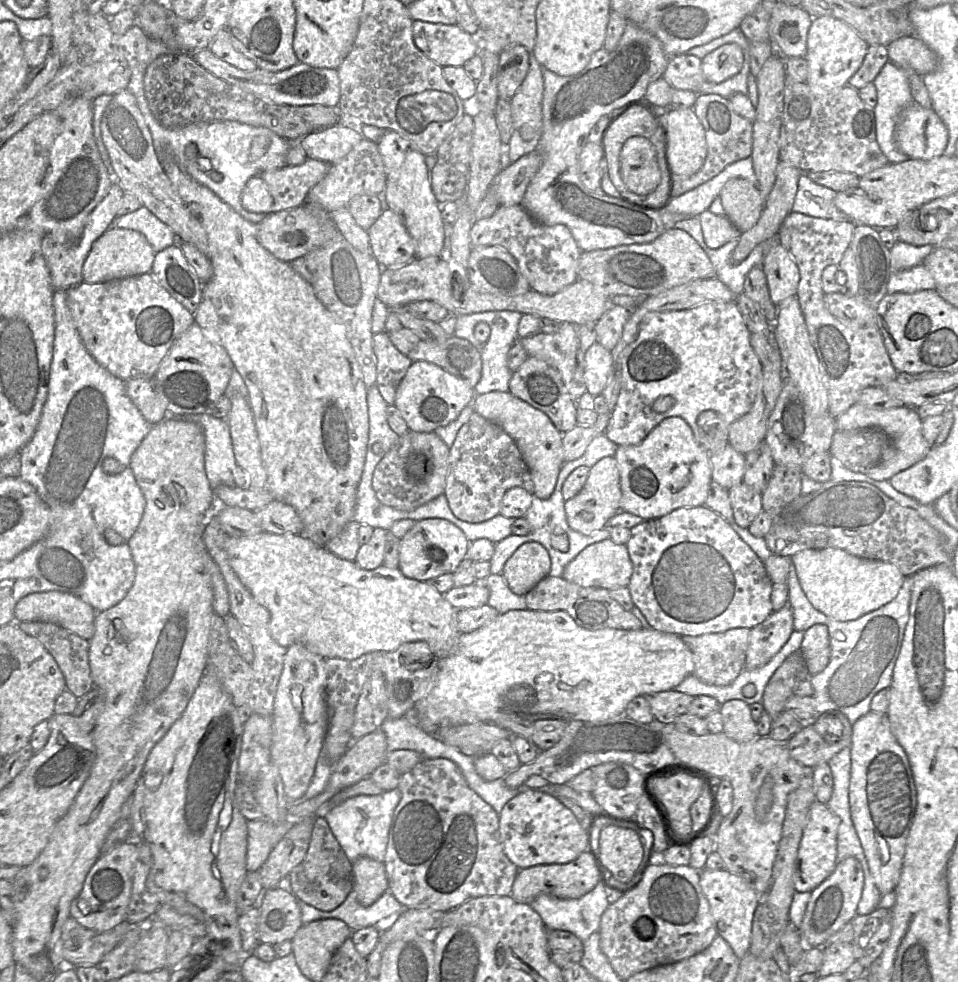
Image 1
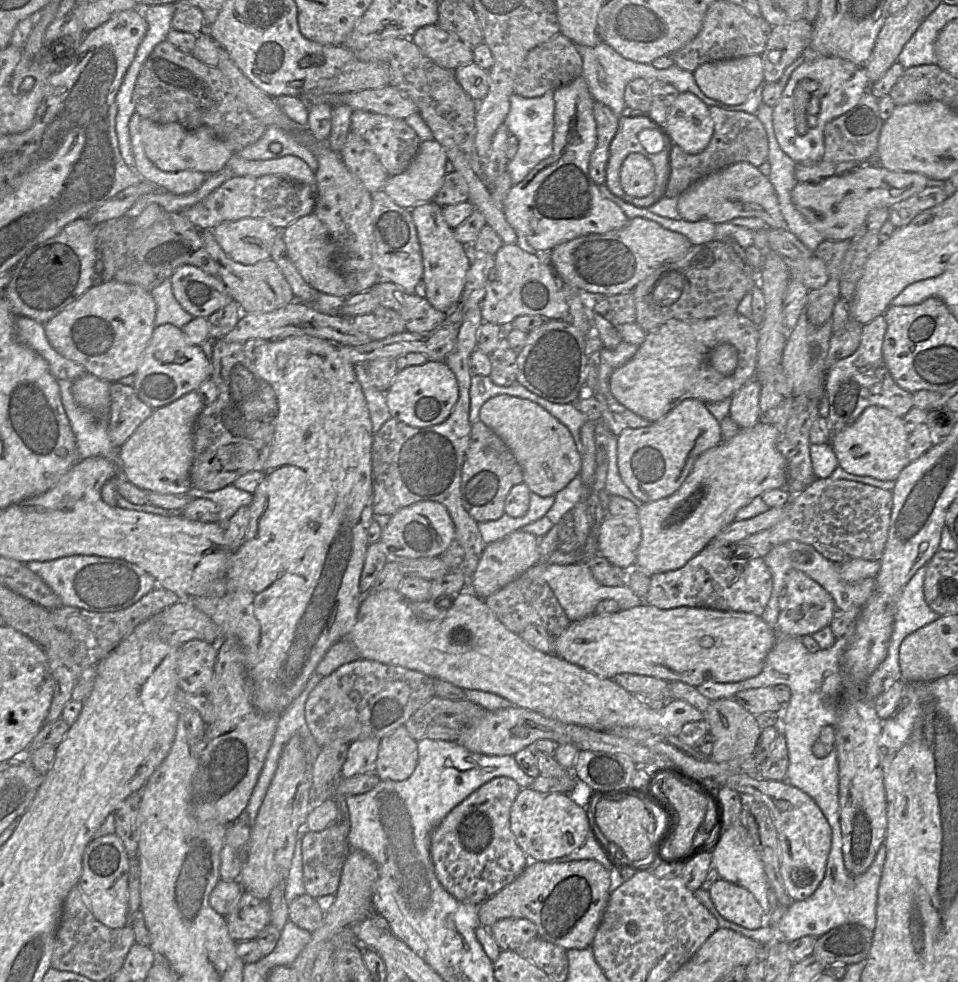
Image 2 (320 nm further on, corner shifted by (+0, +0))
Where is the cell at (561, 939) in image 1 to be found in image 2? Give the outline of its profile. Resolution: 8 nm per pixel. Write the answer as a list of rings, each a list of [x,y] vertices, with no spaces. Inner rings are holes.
[[[507,918],[489,928],[501,950],[518,951],[526,943],[538,937],[536,925],[525,918]]]

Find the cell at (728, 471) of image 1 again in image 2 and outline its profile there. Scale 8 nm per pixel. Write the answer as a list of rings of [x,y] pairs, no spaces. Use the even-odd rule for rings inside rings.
[[[753,378],[733,396],[729,416],[740,427],[751,428],[759,422],[761,383]]]

